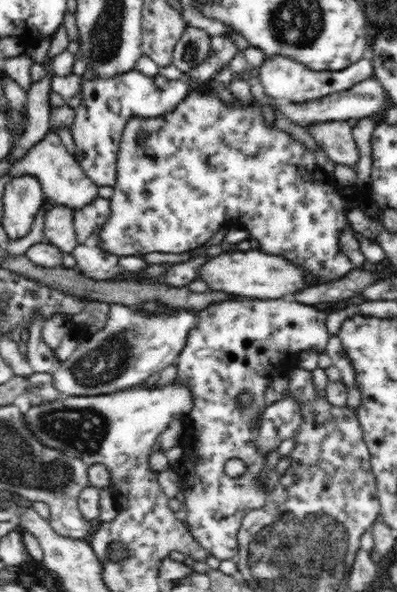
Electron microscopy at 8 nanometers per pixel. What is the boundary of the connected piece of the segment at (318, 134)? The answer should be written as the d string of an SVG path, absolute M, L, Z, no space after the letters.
M342 120L315 123L306 128L331 160L354 167L359 158L359 151L351 129L347 121Z

